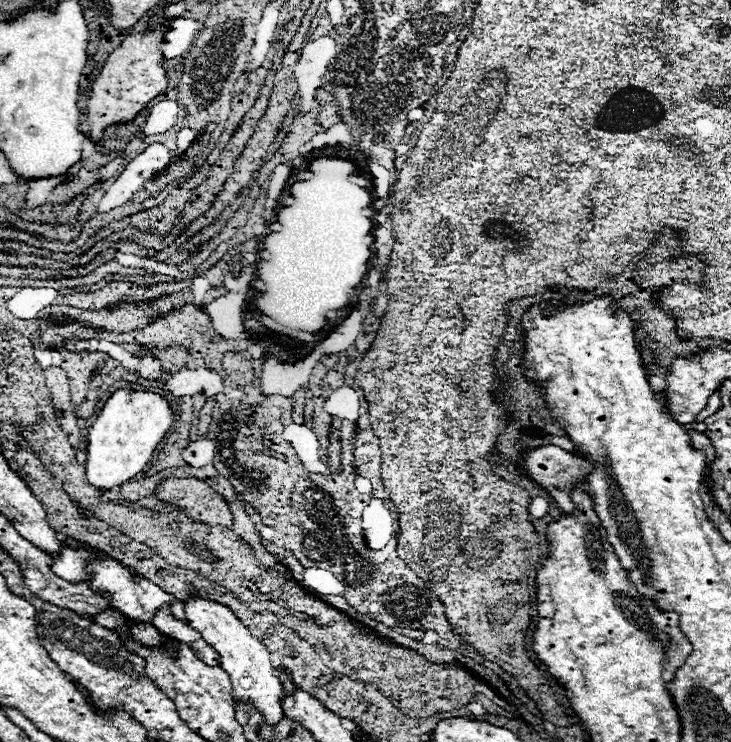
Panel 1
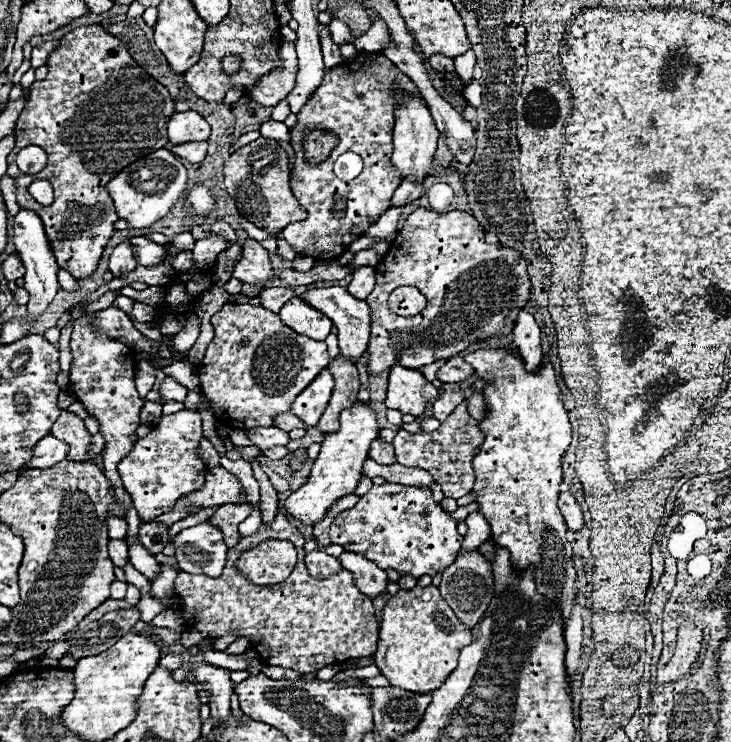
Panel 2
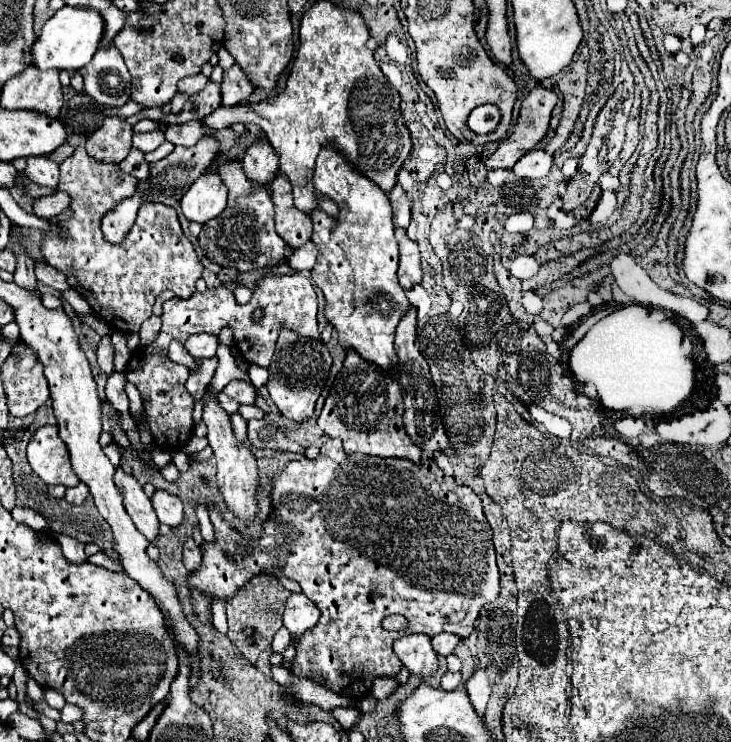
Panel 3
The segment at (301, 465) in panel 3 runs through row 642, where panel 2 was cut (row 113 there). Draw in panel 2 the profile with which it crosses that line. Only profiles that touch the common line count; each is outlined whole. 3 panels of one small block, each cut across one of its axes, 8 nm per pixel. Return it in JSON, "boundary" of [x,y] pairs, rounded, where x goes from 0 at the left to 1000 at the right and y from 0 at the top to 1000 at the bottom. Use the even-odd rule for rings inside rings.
{"boundary":[[[492,70],[484,81],[473,81],[465,89],[445,94],[440,113],[430,124],[424,135],[413,144],[406,154],[408,163],[402,173],[397,173],[397,191],[402,199],[402,229],[399,229],[399,259],[408,267],[408,272],[421,283],[421,294],[416,299],[408,302],[397,302],[394,307],[389,307],[380,321],[389,321],[405,340],[408,345],[424,345],[430,350],[457,350],[465,342],[471,342],[476,337],[476,332],[490,323],[492,318],[498,318],[498,313],[517,299],[517,294],[536,280],[536,261],[547,248],[547,237],[544,229],[536,226],[536,175],[539,175],[539,129],[534,127],[536,116],[544,113],[547,121],[572,127],[572,119],[561,111],[558,102],[553,102],[542,89],[536,89],[534,81],[528,81],[528,75],[517,73],[517,70]],[[416,173],[449,173],[451,178],[465,183],[465,194],[457,199],[457,208],[435,221],[435,224],[421,224],[416,218],[416,202],[413,202],[413,178]],[[471,205],[487,205],[495,210],[498,216],[498,229],[492,232],[490,240],[479,243],[479,245],[468,245],[457,237],[454,224],[460,218],[460,213]]]}

